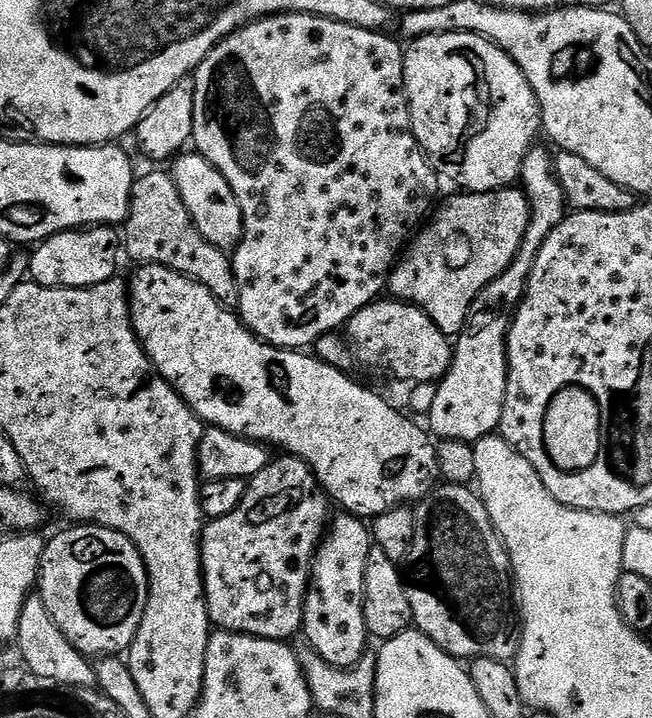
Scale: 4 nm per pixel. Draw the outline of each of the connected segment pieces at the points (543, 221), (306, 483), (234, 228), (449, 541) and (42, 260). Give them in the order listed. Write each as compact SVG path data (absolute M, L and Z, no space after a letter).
M534 146L529 150L520 171L519 183L522 185L524 195L528 197L528 205L532 208L530 222L526 226L526 234L522 238L522 246L518 250L514 262L510 262L506 271L498 278L494 278L494 282L490 282L490 286L486 286L486 290L482 290L482 294L478 294L478 298L474 298L464 323L464 329L454 340L450 370L437 383L434 406L431 407L426 417L426 424L429 424L427 427L437 441L457 440L473 445L483 436L493 435L499 429L502 406L506 402L508 331L512 325L512 318L516 309L520 307L521 300L524 299L528 275L538 258L538 250L542 250L542 242L546 242L546 238L550 238L552 231L563 222L566 215L566 201L562 194L562 186L556 177L553 153L551 151L548 153L546 149L540 147Z
M287 454L277 457L277 460L276 457L269 459L268 465L252 476L246 498L242 498L230 514L205 523L200 553L204 567L204 597L213 625L226 632L288 642L304 627L304 599L312 582L312 563L330 528L333 505L305 460Z
M199 154L188 155L181 155L171 165L173 168L170 168L170 175L178 186L178 194L182 194L182 202L198 234L202 234L206 242L218 246L226 253L231 253L238 246L244 233L242 206L238 206L238 198L234 198L234 190L230 190L230 182L222 178L220 171L207 158Z
M444 482L433 488L423 500L419 501L415 505L414 511L416 514L414 546L410 546L410 554L402 568L404 589L406 590L406 599L410 602L413 625L415 625L423 636L431 638L442 651L451 656L455 656L461 662L471 662L474 660L515 661L516 652L520 649L520 641L518 639L518 620L514 615L514 577L512 574L512 563L508 557L507 550L504 548L504 544L500 540L500 534L492 524L490 514L480 500L479 495L471 487Z
M112 226L77 228L74 232L59 232L49 240L41 240L35 245L33 256L28 260L31 279L47 288L89 288L113 279L117 275L116 263L122 260L122 240L117 229Z

